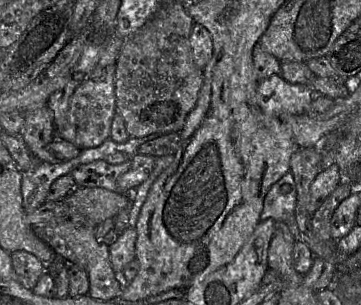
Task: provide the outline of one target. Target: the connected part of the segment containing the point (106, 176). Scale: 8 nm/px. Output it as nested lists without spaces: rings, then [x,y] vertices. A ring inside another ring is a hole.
[[[132,157],[122,163],[113,165],[106,160],[97,160],[89,164],[78,166],[71,174],[77,187],[98,187],[114,192],[122,192],[118,186],[121,175],[130,170]]]

